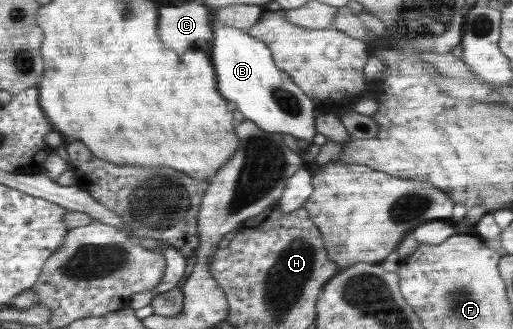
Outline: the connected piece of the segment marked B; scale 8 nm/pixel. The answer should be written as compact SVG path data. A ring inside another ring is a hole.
M214 22L212 53L210 55L217 91L228 101L237 104L240 118L254 121L263 131L285 135L292 133L304 146L317 135L315 118L320 111L310 97L292 82L291 76L281 71L274 62L267 44L242 29Z

